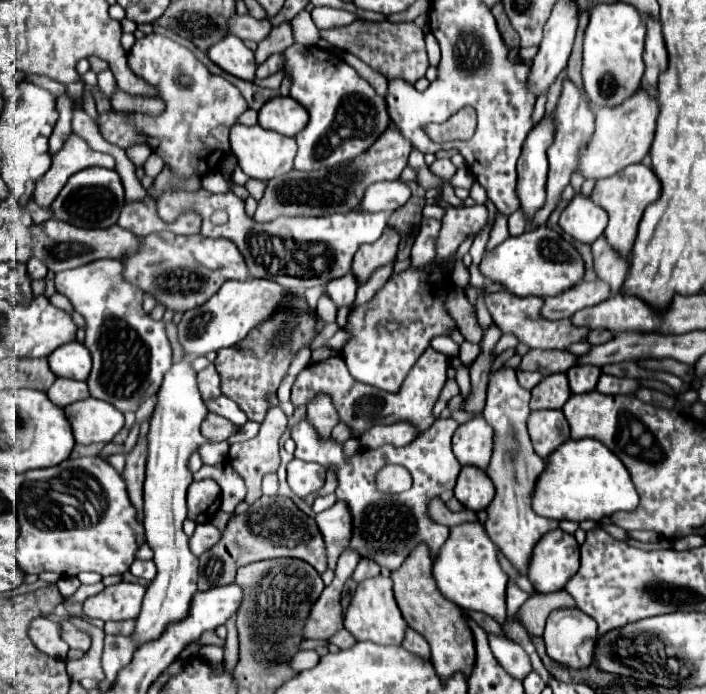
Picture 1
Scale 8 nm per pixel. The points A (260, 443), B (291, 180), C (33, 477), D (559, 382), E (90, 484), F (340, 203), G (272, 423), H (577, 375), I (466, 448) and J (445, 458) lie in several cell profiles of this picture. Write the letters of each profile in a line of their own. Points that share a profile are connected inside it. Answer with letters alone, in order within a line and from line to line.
A G
B F
C E
D
H
I
J

